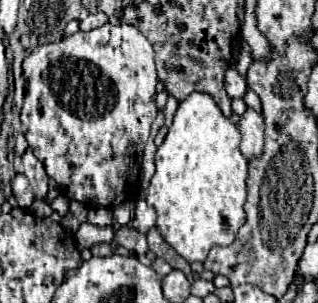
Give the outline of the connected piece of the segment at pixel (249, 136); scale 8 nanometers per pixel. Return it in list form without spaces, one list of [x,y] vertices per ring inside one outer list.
[[[246,108],[246,112],[240,116],[238,128],[240,128],[240,134],[242,134],[240,152],[248,160],[262,156],[262,150],[264,150],[264,128],[266,128],[262,114],[258,114],[252,108]]]

